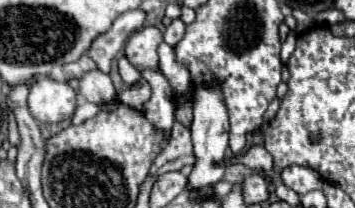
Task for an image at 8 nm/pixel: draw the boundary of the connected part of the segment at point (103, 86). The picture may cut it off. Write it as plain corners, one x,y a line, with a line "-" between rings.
89,71
79,81
79,95
89,103
99,105
99,109
103,111
115,111
121,105
109,75
101,71

